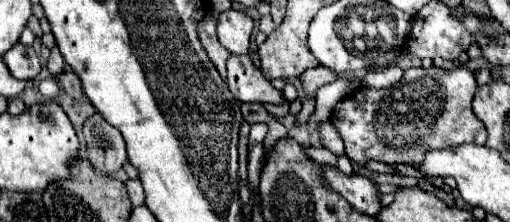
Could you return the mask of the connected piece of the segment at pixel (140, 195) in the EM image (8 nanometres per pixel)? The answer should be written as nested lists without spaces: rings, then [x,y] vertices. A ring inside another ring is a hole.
[[[128,180],[126,188],[128,188],[128,196],[130,196],[130,200],[132,200],[134,206],[144,204],[144,188],[142,188],[140,180]]]

